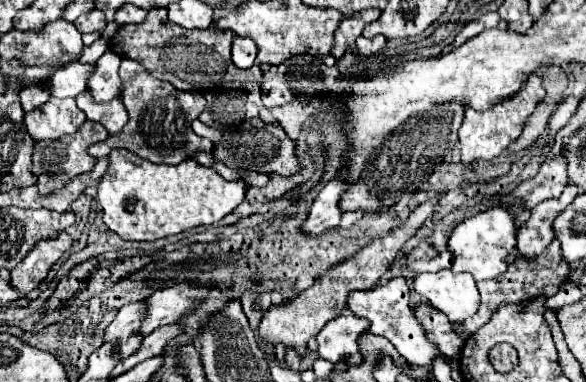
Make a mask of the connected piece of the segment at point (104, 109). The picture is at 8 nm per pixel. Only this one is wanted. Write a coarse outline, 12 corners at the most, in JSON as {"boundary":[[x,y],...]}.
{"boundary":[[89,89],[75,100],[87,120],[101,123],[109,135],[127,123],[121,99],[95,103]]}

